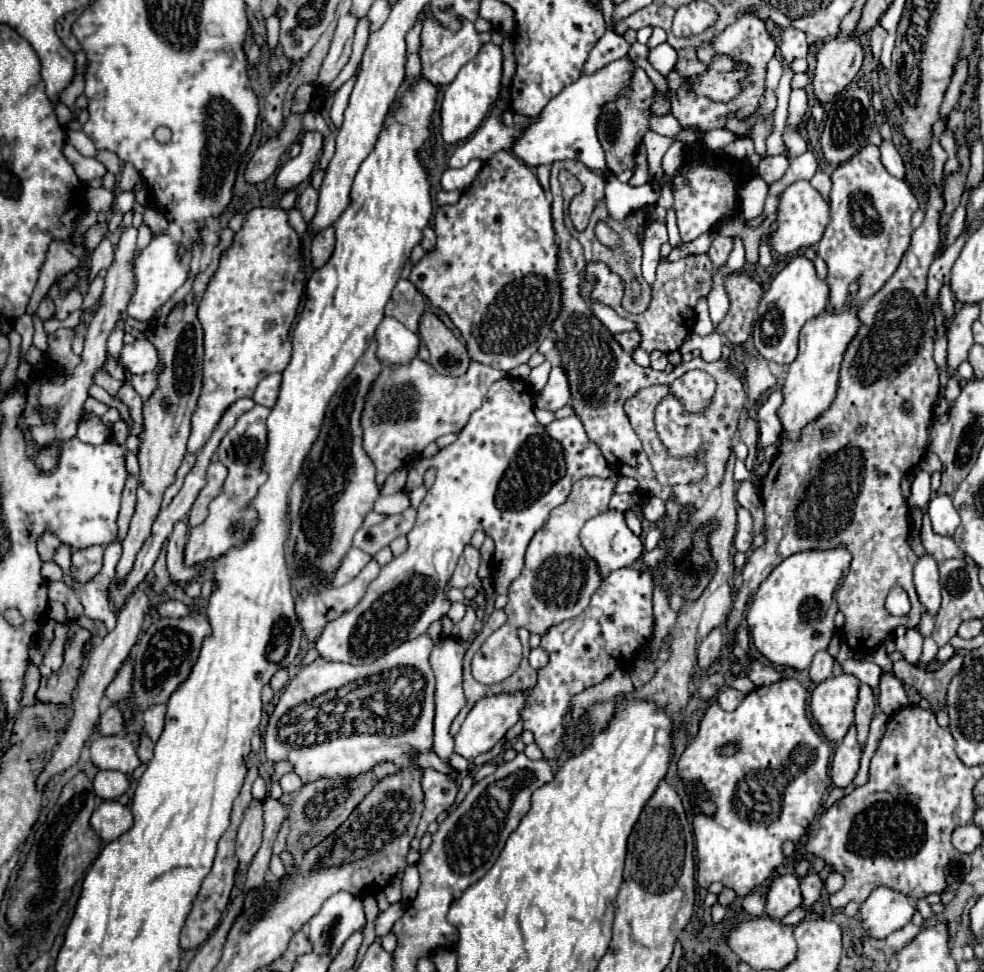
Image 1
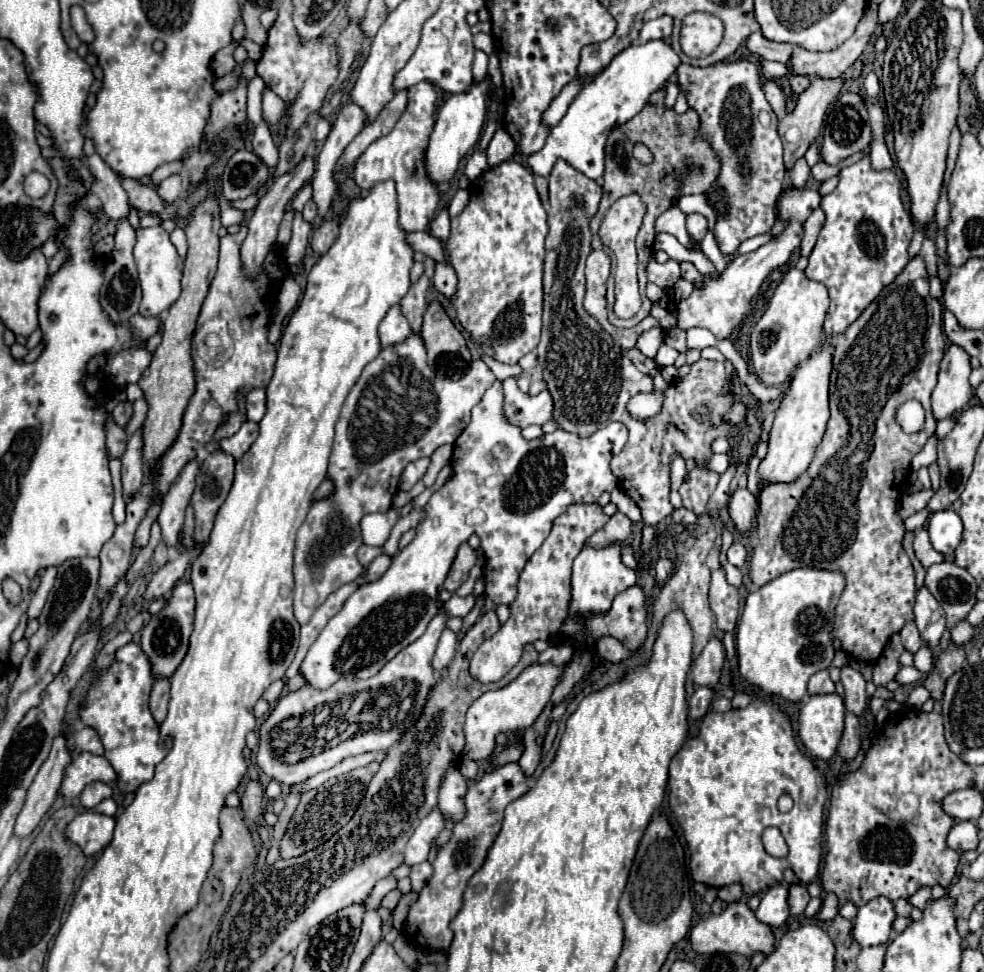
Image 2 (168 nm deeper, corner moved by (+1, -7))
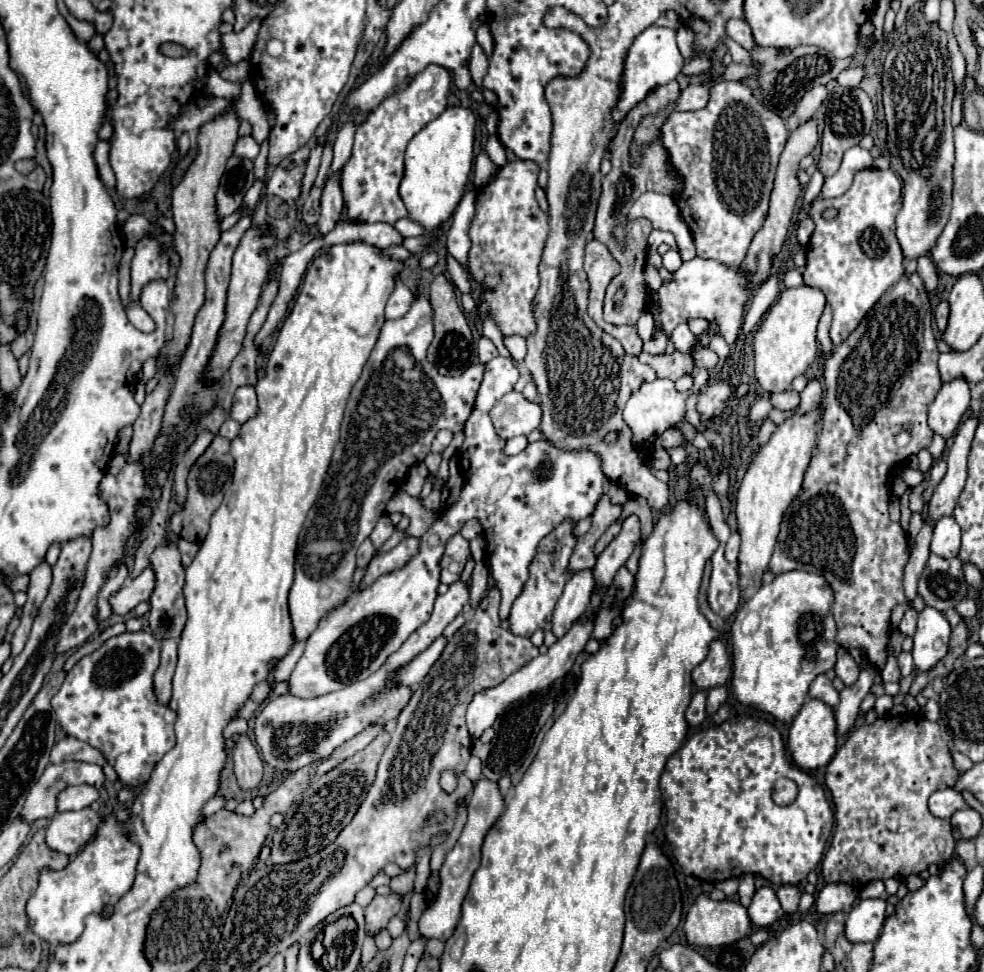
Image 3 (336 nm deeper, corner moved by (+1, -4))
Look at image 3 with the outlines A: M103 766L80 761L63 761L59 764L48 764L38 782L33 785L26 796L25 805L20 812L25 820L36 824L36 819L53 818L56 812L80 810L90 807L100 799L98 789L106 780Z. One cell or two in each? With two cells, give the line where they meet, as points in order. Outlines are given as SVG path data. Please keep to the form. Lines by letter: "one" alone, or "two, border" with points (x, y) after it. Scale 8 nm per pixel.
A: two, border (97, 789), (87, 783), (66, 786), (56, 796), (57, 811)

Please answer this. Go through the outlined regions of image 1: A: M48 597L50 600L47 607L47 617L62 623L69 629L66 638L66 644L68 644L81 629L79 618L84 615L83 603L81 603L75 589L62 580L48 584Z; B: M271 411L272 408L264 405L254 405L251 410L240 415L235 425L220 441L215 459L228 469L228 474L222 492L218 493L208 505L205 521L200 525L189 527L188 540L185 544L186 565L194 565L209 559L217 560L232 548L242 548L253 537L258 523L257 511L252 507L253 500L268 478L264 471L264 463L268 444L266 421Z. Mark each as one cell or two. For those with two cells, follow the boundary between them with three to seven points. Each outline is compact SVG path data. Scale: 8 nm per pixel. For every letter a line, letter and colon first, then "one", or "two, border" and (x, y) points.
A: two, border (50, 600), (53, 599), (62, 603), (66, 610), (64, 623)
B: one

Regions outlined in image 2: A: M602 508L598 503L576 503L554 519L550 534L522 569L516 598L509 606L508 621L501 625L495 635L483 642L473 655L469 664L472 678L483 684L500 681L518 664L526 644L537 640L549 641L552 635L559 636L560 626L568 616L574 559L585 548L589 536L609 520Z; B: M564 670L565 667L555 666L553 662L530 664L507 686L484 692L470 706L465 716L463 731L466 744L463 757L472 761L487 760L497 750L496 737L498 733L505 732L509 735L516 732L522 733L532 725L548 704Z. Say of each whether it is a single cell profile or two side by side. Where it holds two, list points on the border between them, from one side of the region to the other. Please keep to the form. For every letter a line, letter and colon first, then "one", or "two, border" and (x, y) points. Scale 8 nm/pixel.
A: one
B: one

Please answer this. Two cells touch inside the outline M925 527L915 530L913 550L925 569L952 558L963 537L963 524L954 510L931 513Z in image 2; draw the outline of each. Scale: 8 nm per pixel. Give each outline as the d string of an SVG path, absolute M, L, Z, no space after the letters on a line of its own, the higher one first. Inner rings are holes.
M941 510L931 513L927 522L929 540L936 552L952 558L963 537L963 524L954 510Z
M926 526L915 530L914 533L913 550L923 568L928 569L932 564L939 564L940 561L946 559L945 556L941 555L940 552L936 552L932 547Z

